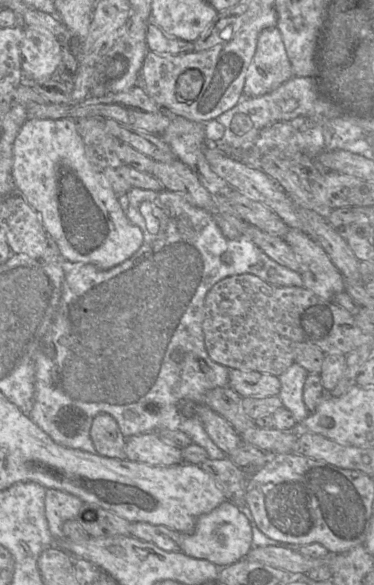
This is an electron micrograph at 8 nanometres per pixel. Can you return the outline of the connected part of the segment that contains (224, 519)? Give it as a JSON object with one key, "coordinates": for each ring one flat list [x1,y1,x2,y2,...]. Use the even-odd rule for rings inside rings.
{"coordinates":[[225,500,211,512,197,520,190,534,183,534,181,552,196,559,204,559,223,568,243,560,253,548,253,533,249,520,234,503]]}

